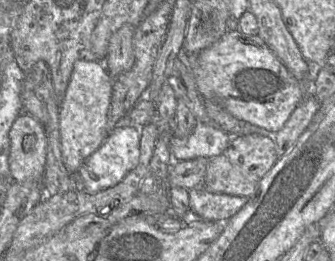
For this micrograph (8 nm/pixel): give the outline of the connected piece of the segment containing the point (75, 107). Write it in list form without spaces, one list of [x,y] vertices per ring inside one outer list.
[[[85,59],[75,62],[65,95],[59,102],[62,158],[66,170],[72,175],[107,137],[112,91],[113,79],[104,63]]]

